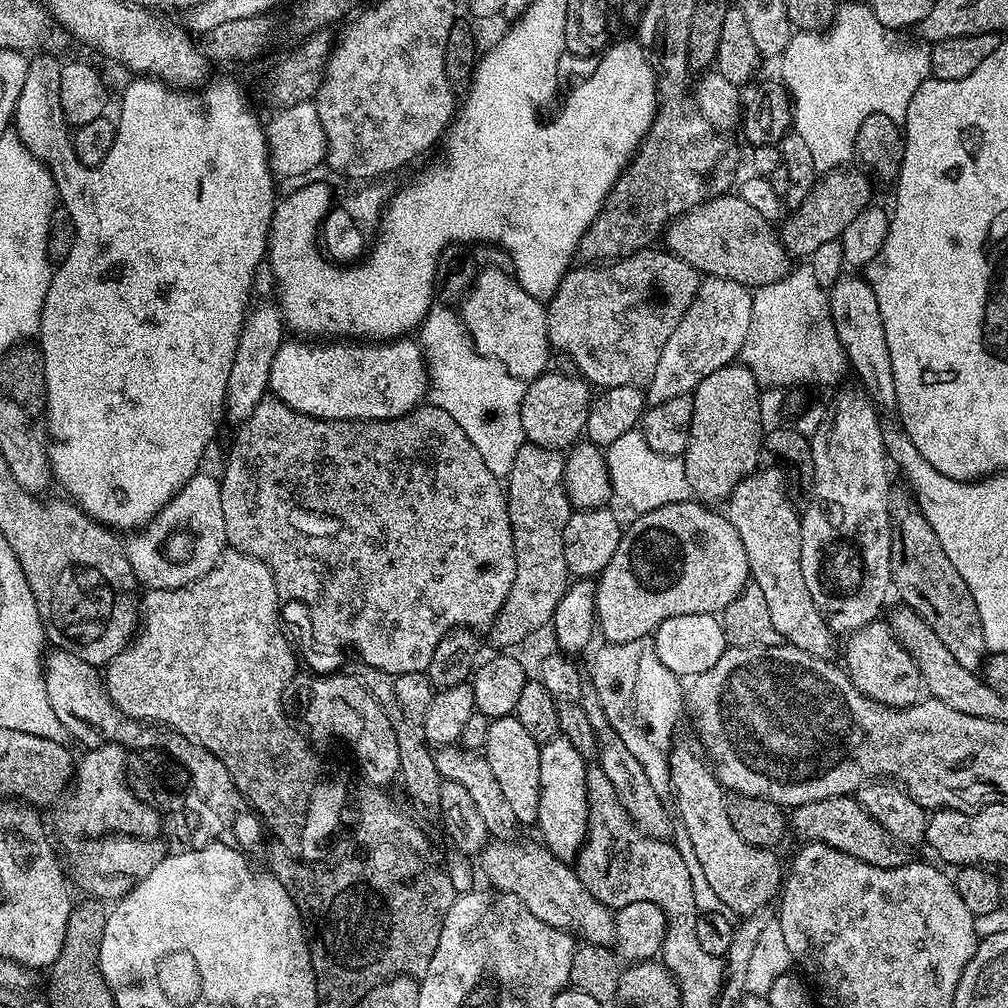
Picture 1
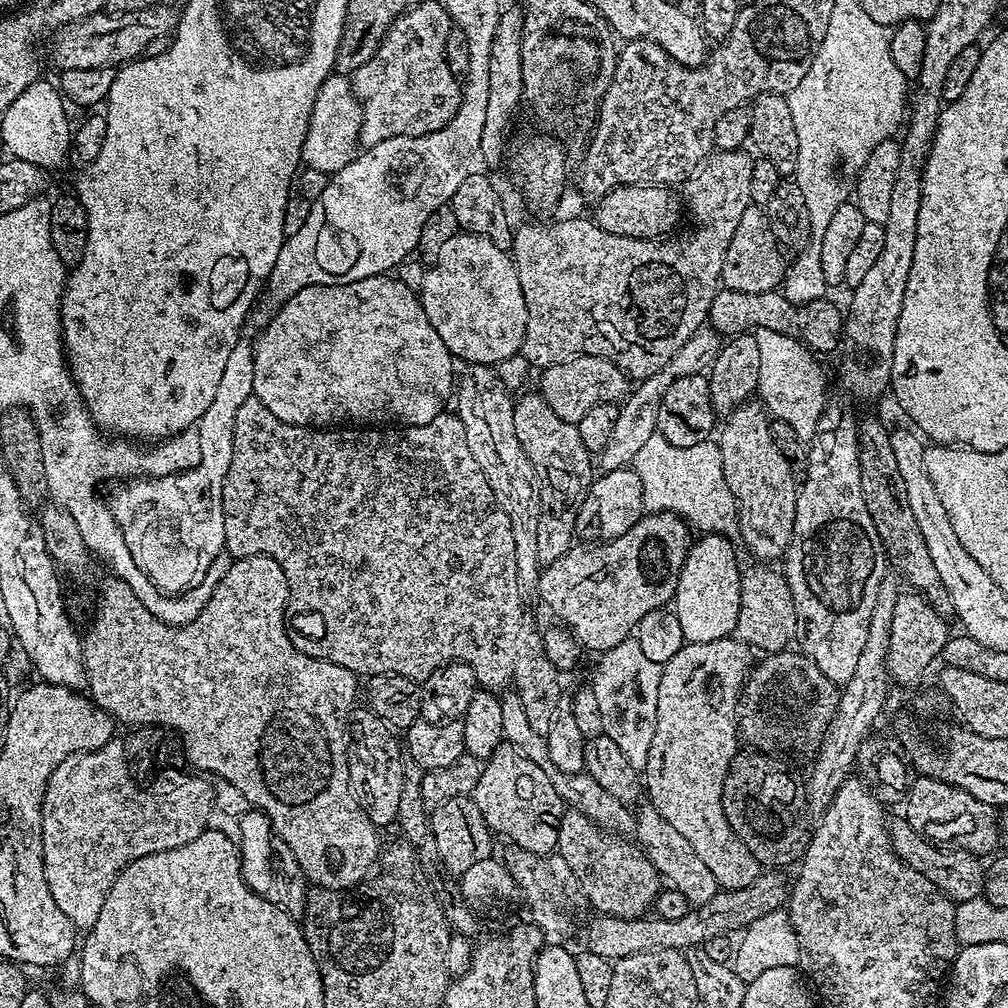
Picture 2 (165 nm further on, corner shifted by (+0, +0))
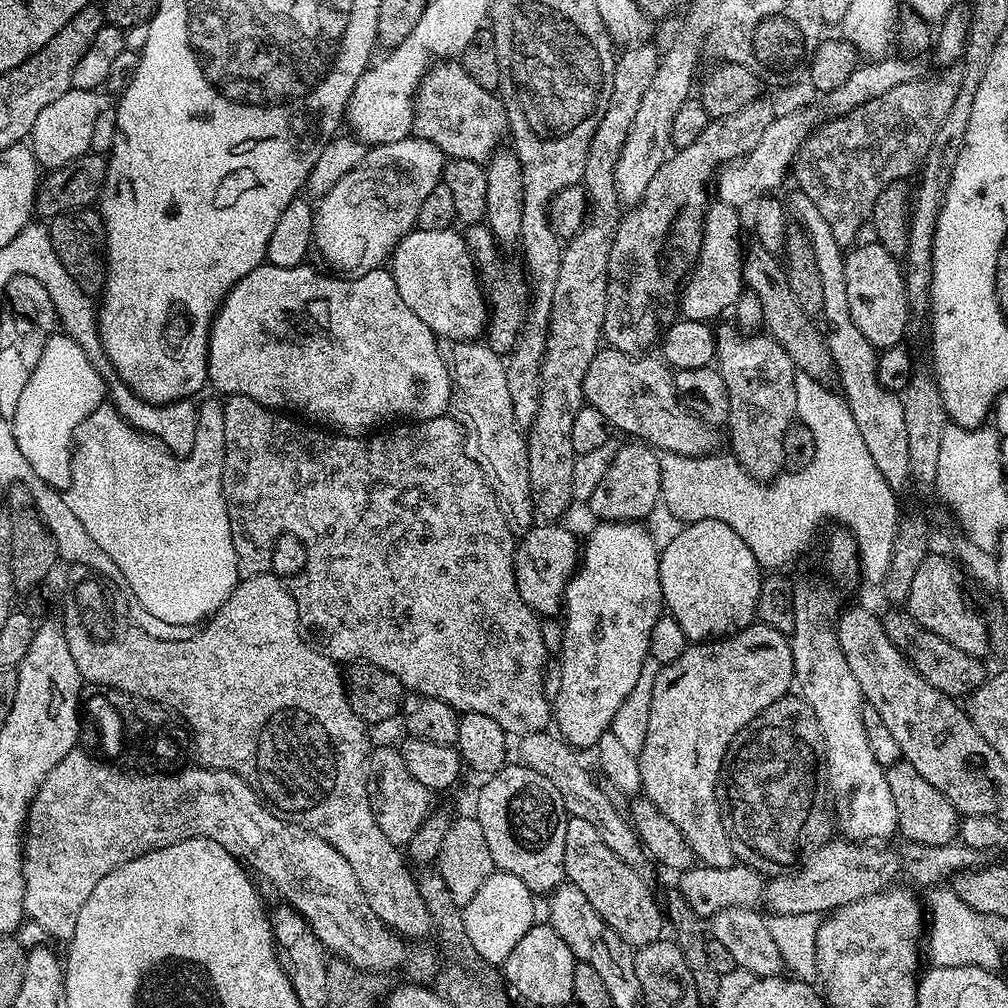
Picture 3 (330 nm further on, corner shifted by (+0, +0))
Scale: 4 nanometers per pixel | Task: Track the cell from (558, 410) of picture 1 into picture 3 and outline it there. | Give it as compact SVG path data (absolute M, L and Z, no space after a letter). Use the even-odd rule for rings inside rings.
M611 346L601 347L594 362L590 362L590 370L586 370L584 379L584 399L587 407L606 414L609 425L620 432L629 432L629 437L643 442L661 453L673 452L683 456L710 456L725 447L726 440L719 427L702 422L689 408L684 407L684 401L676 392L674 372L663 359L651 360L651 355L620 352Z

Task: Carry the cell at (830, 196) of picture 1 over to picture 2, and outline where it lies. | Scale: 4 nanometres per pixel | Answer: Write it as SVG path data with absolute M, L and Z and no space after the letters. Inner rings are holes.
M749 206L746 214L742 214L742 222L738 222L738 230L734 230L734 238L730 238L730 246L724 251L724 265L720 275L723 287L734 291L745 291L746 294L752 295L777 291L783 285L786 271L786 260L784 264L782 253L784 252L771 230L765 209L760 206Z

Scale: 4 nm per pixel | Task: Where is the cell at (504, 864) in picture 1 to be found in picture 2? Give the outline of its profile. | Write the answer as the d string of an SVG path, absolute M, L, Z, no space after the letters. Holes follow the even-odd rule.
M768 870L750 882L750 886L742 886L742 890L717 890L708 904L689 907L688 913L677 920L623 920L617 916L600 916L588 924L587 951L615 962L642 950L687 950L693 946L703 946L710 938L739 934L750 926L750 922L758 922L762 914L781 911L787 905L790 884L784 881L784 875L780 870Z

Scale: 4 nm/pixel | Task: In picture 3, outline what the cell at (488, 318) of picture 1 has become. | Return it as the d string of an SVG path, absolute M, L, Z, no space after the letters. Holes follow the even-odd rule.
M447 228L446 230L430 230L422 231L420 229L413 229L411 232L408 232L403 238L401 238L398 246L395 247L395 250L392 252L389 269L392 273L392 277L395 280L395 286L398 288L398 294L402 297L402 302L406 303L406 306L410 307L410 310L414 311L414 314L417 315L422 322L426 323L426 326L430 327L430 330L435 333L435 335L442 340L451 342L453 340L475 340L479 339L487 329L487 320L490 315L490 308L487 303L487 299L482 291L482 286L478 277L478 272L476 269L475 260L472 259L472 254L468 249L467 239L460 233L456 232L457 229Z

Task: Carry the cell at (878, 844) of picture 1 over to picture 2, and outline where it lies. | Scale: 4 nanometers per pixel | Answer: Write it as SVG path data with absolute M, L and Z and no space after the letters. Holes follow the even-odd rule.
M906 818L891 821L890 835L892 849L902 858L902 862L906 862L910 870L918 870L922 878L930 878L930 882L934 882L934 886L938 886L938 890L942 890L942 894L946 894L956 904L975 900L983 893L985 865L980 864L981 857L977 853L933 844L931 840L918 834L918 830L914 830L914 826L910 826Z

